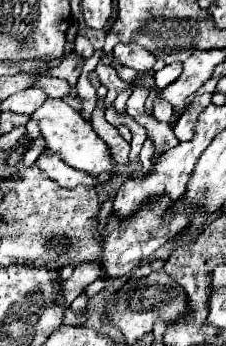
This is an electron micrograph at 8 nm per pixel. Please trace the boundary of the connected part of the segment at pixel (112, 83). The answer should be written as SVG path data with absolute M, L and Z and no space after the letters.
M99 63L97 69L95 69L95 75L99 77L99 81L101 81L107 89L115 89L117 93L119 93L119 91L129 91L129 93L133 91L133 85L125 83L123 79L119 79L117 73L115 73L115 69L113 69L111 65L103 65L103 63Z

